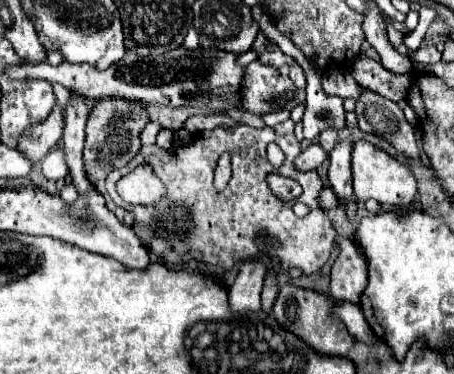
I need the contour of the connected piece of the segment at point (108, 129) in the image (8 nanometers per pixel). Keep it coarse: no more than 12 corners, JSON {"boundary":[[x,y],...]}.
{"boundary":[[97,100],[83,166],[103,196],[105,176],[141,148],[149,116],[133,100]]}

